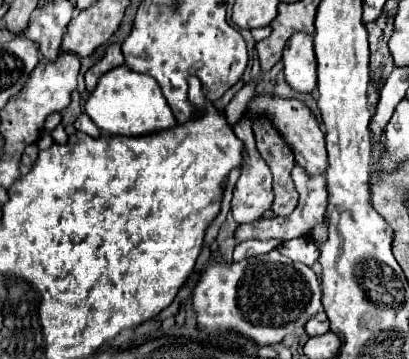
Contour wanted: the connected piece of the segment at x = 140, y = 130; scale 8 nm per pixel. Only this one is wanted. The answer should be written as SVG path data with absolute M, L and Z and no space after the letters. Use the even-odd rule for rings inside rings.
M118 66L102 76L96 92L90 94L86 102L86 114L102 132L118 136L146 136L158 130L174 128L178 124L170 106L166 104L166 98L158 88L158 82L150 76L130 72L130 68L126 66Z

